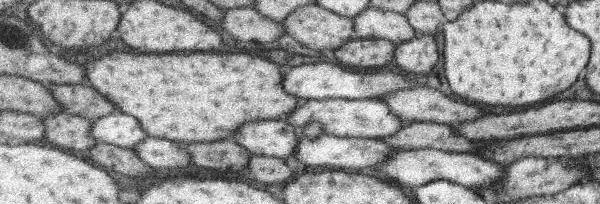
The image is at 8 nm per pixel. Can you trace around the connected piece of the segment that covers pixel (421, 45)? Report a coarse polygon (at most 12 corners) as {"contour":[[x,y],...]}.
{"contour":[[433,34],[417,35],[396,48],[407,73],[429,73],[441,51]]}

